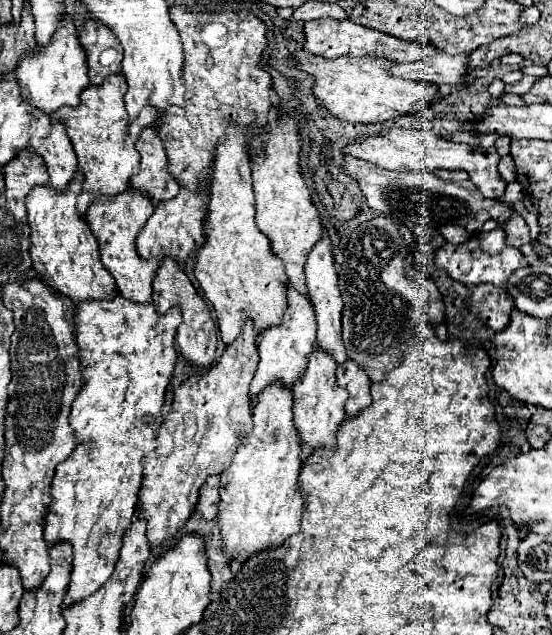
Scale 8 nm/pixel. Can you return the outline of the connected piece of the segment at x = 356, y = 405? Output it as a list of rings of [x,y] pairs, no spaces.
[[[345,362],[337,368],[337,382],[349,392],[349,398],[345,402],[345,414],[347,418],[355,418],[363,408],[371,404],[371,382],[367,374],[353,362]]]

